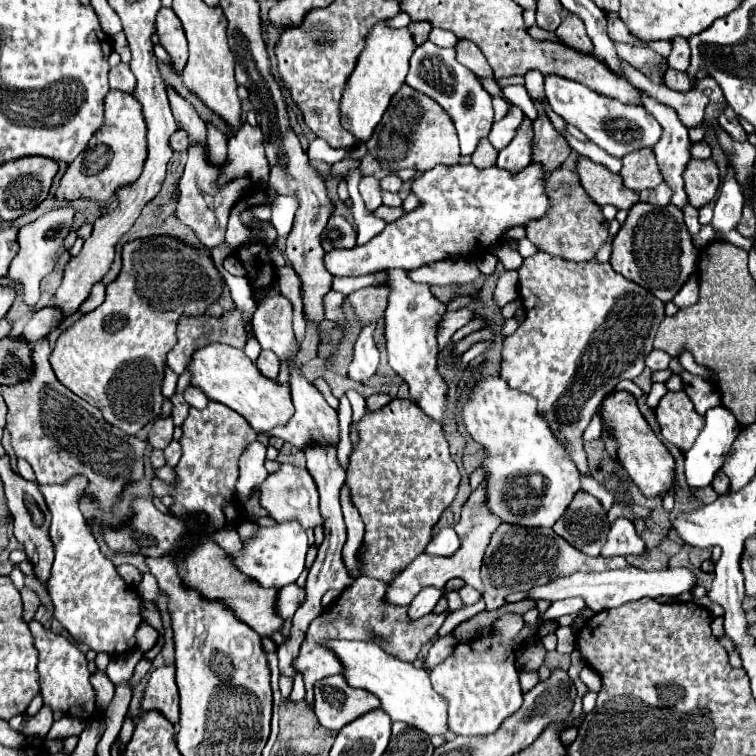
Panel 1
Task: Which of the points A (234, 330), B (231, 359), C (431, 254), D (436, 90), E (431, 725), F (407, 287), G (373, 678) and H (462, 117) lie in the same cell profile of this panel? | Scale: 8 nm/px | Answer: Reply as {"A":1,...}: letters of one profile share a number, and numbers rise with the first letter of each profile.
{"A":1,"B":2,"C":3,"D":4,"E":5,"F":6,"G":5,"H":4}

